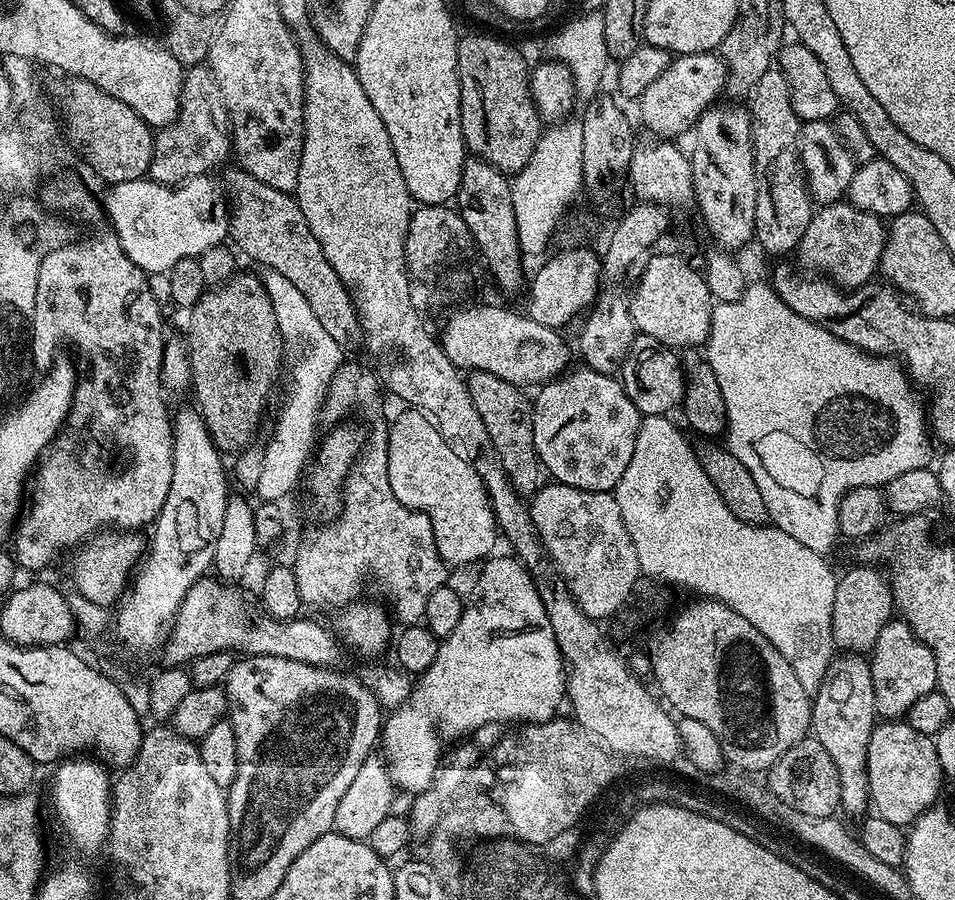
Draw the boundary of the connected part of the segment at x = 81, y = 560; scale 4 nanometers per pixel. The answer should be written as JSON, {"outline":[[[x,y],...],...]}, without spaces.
{"outline":[[[105,530],[84,541],[71,553],[72,556],[72,580],[76,583],[75,591],[86,597],[97,609],[104,610],[107,604],[115,605],[125,595],[130,581],[146,552],[146,540],[132,530]]]}

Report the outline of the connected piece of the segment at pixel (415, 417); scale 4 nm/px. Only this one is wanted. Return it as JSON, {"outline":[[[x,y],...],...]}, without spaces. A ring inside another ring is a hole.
{"outline":[[[404,410],[395,421],[391,421],[388,430],[388,473],[390,474],[390,490],[394,490],[394,498],[402,502],[402,506],[425,512],[430,518],[436,545],[445,564],[472,564],[483,561],[493,555],[498,529],[492,513],[492,503],[488,500],[486,486],[478,474],[474,474],[474,466],[462,462],[450,446],[446,446],[446,438],[436,428],[436,425],[424,415],[415,410]]]}

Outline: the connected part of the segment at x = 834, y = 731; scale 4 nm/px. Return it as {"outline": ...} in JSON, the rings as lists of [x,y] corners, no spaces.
{"outline":[[[840,654],[828,667],[828,677],[812,696],[811,735],[822,742],[834,762],[841,782],[840,808],[848,812],[869,811],[868,771],[866,754],[870,734],[878,723],[874,678],[871,663],[860,654]]]}

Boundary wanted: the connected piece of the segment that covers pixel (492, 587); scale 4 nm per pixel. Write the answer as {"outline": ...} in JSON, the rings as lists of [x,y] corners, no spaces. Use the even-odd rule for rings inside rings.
{"outline":[[[493,555],[479,565],[476,586],[472,593],[467,593],[458,626],[454,626],[454,630],[441,639],[438,658],[434,658],[434,662],[430,662],[428,669],[419,677],[420,684],[418,680],[408,694],[408,701],[399,708],[391,709],[383,721],[382,756],[397,789],[419,794],[432,785],[446,752],[444,740],[456,742],[471,737],[468,736],[471,732],[487,724],[504,724],[507,720],[542,723],[555,717],[558,712],[556,707],[565,703],[566,665],[554,638],[550,618],[546,618],[546,606],[542,606],[542,598],[538,598],[538,590],[527,568],[515,555],[507,555]]]}

